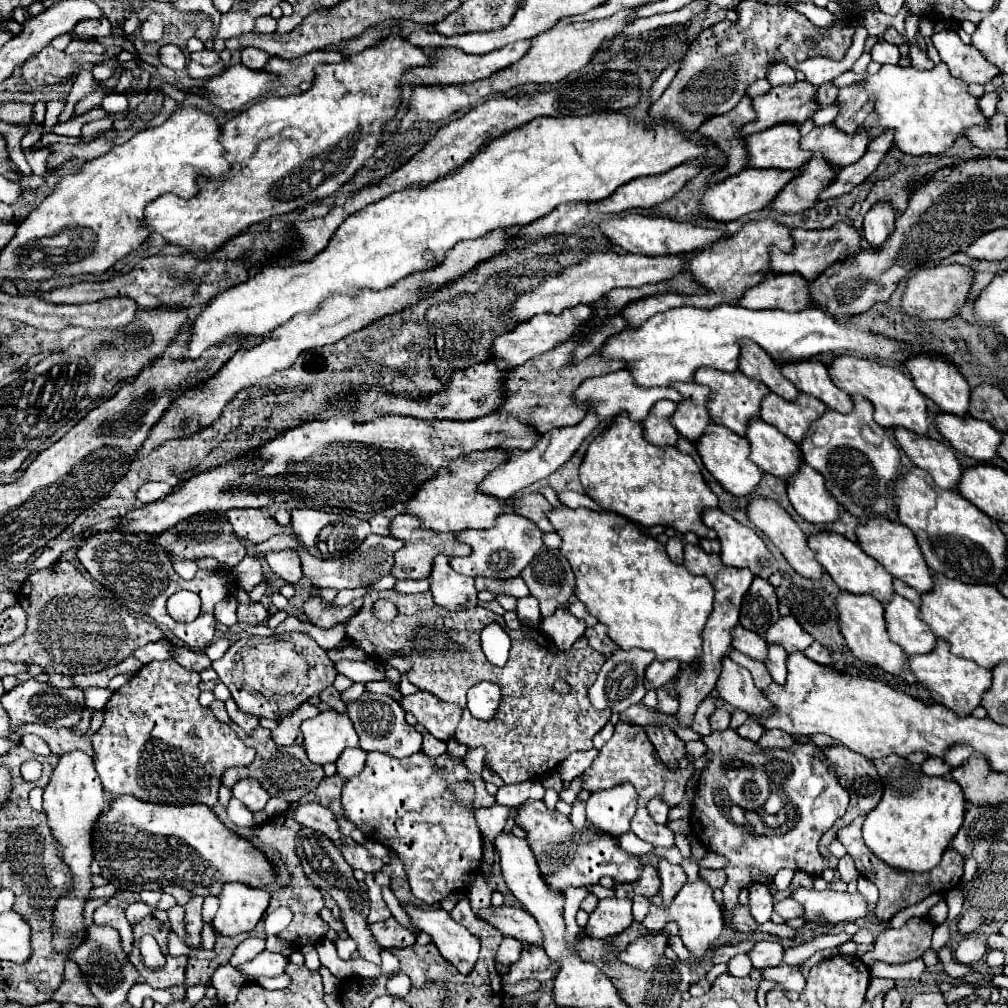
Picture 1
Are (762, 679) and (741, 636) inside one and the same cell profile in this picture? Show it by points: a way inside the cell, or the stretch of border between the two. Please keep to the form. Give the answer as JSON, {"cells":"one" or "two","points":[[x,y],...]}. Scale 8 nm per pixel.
{"cells":"two","points":[[731,649],[741,651],[741,653],[744,653],[745,655],[752,657],[753,659],[755,659],[755,661],[765,662]]}

